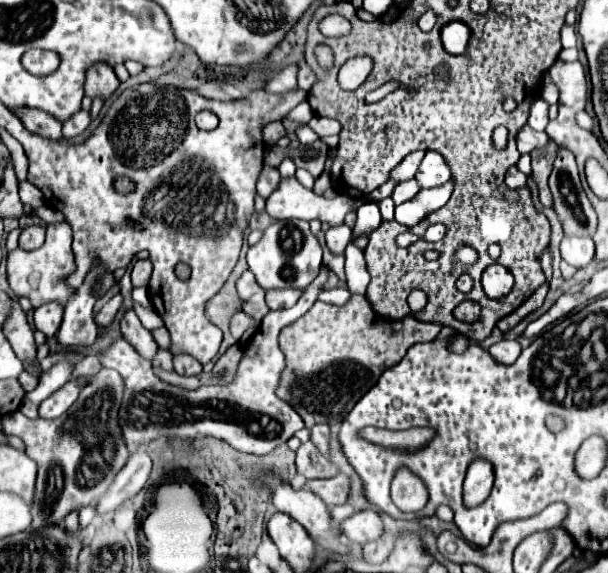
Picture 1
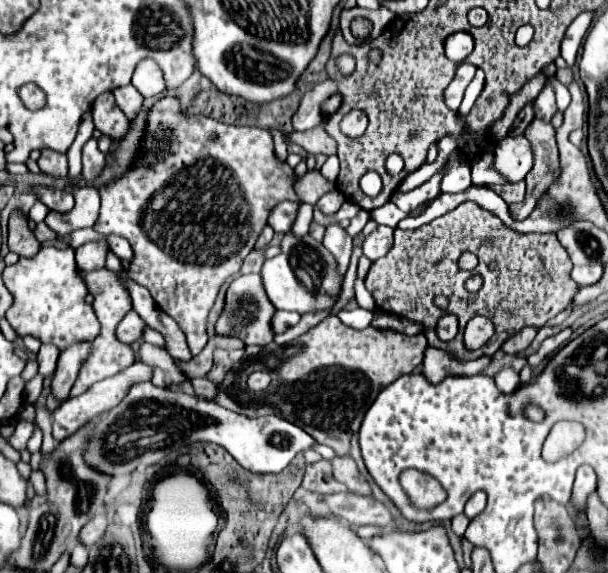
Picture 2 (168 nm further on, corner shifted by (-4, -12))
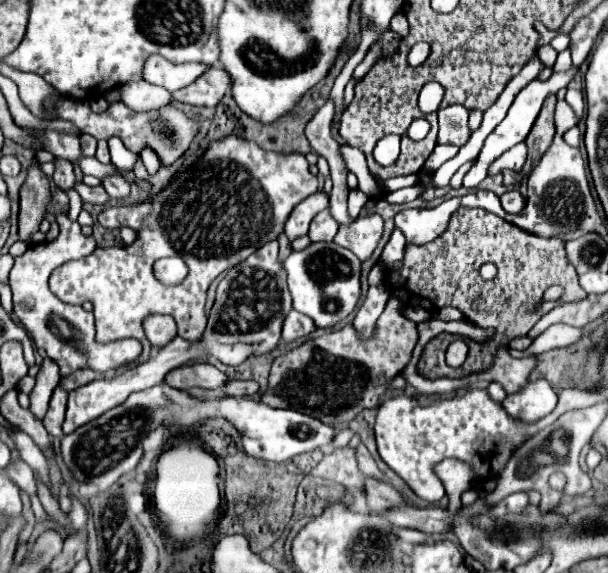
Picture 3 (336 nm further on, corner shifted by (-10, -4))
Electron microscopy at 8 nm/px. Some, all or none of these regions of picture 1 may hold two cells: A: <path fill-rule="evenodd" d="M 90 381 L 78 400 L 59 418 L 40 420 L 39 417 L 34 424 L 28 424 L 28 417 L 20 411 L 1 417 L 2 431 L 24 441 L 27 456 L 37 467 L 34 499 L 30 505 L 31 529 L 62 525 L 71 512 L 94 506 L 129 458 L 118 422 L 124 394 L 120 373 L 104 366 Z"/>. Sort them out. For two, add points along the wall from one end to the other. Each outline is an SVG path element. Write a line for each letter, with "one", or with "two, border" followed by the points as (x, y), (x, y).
A: one

